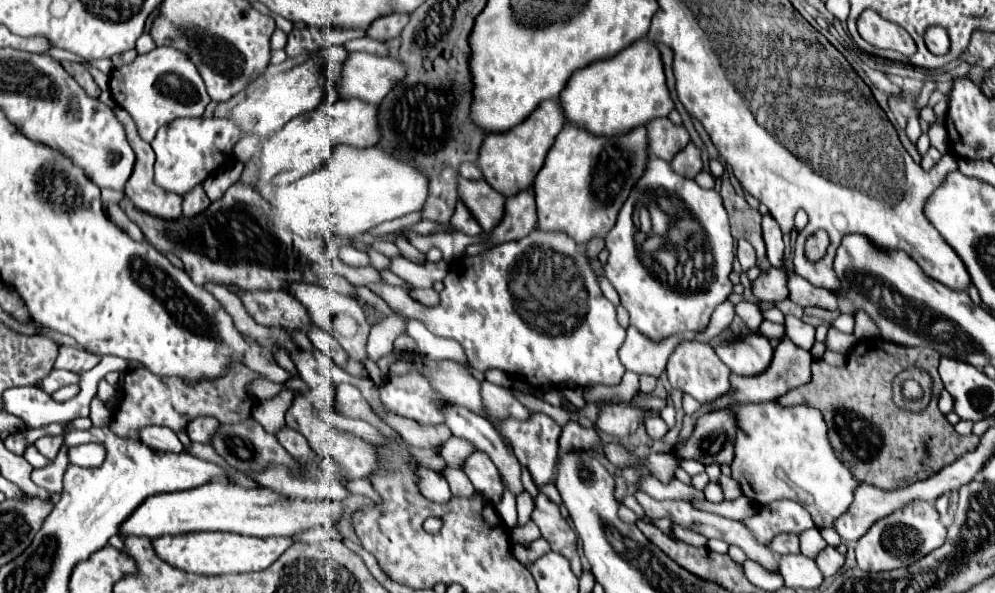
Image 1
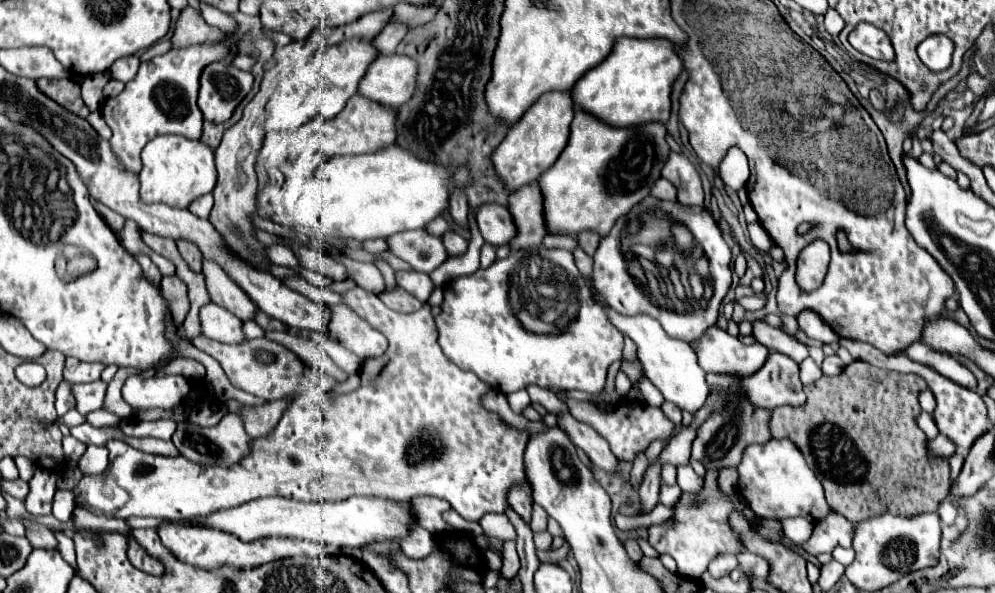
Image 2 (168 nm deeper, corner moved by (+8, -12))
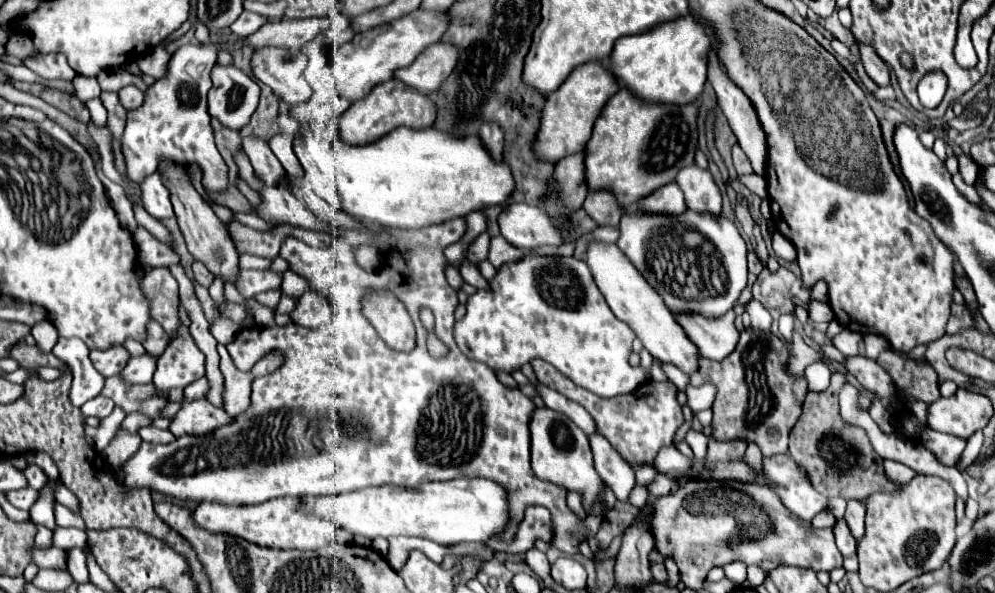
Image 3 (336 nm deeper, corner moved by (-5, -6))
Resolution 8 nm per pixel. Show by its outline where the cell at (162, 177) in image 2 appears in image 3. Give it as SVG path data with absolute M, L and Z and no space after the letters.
M155 171L153 175L145 177L145 181L141 183L141 191L143 191L143 205L149 215L153 215L155 219L173 215L171 193L165 187L165 179L161 177L161 171Z

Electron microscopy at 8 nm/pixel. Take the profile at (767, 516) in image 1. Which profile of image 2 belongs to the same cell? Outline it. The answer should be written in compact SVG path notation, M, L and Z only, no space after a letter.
M792 517L792 519L784 519L782 527L784 527L784 533L788 535L788 539L800 545L800 543L806 543L810 539L814 523L804 519L804 517Z

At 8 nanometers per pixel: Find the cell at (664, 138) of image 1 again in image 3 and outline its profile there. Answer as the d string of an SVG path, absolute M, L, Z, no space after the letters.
M693 163L681 169L681 173L677 173L677 183L685 193L685 201L689 209L705 211L713 215L721 213L721 193L709 169L701 169Z

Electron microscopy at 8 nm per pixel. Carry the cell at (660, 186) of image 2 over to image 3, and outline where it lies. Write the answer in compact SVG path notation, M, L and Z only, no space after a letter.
M669 183L651 195L647 195L643 201L639 201L639 209L649 213L665 213L665 215L679 215L687 209L685 197L681 193L681 187L677 183Z

